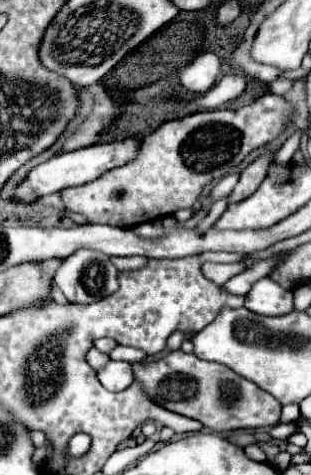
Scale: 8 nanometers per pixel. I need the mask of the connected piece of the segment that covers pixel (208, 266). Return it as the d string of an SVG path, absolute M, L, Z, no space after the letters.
M205 262L203 264L203 274L209 276L215 284L223 286L231 276L239 274L245 266L243 264L213 264L213 262Z

